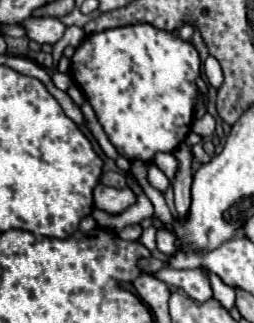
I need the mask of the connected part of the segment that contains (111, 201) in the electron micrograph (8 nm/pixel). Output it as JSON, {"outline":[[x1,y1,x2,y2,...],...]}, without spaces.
{"outline":[[97,183,93,189,93,199,95,199,95,207,101,211,107,211,111,215,125,211,129,205,135,203,135,195,133,191,127,189,113,189,107,187,103,183]]}

